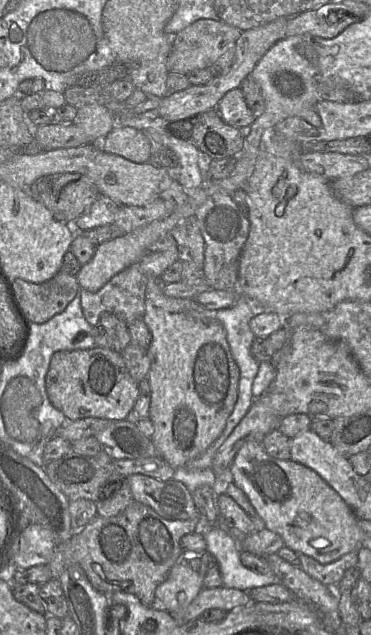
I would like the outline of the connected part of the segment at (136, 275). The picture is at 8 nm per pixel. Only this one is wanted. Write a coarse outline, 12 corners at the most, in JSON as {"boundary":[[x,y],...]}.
{"boundary":[[138,264],[97,292],[81,289],[84,318],[143,318],[147,277]]}

